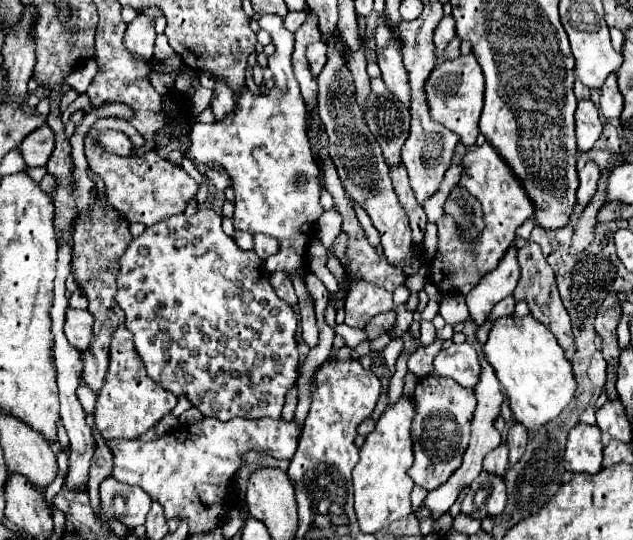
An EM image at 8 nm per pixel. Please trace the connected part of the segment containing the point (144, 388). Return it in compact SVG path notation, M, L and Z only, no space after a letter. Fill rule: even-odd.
M119 325L113 341L111 341L111 361L109 361L109 371L105 375L105 383L97 395L95 403L95 427L103 439L137 439L151 427L159 423L159 419L177 405L177 397L159 385L155 385L145 369L143 363L139 361L139 355L133 345L133 333L125 327Z

